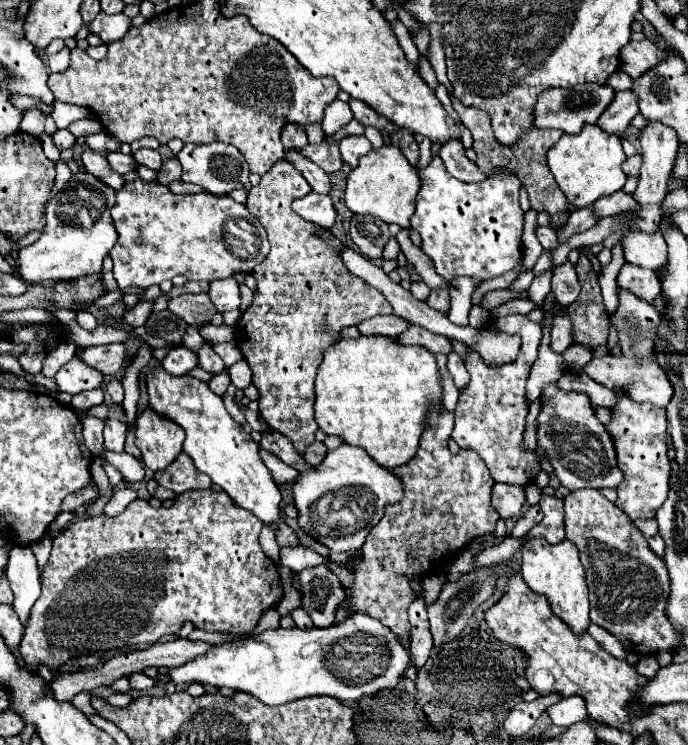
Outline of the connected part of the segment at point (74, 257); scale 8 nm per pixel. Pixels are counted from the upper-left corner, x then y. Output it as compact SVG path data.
M79 171L71 175L67 185L55 193L47 207L47 225L39 241L23 247L17 255L17 271L25 281L37 283L45 279L77 279L103 271L103 261L115 247L119 233L111 223L111 207L115 205L115 189L97 179L93 173Z

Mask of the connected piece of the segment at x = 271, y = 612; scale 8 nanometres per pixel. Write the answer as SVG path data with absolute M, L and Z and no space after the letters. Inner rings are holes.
M267 609L265 613L263 613L263 617L259 619L259 623L257 623L257 627L249 633L249 635L241 635L241 637L251 637L251 635L255 635L255 633L261 633L263 629L277 629L279 627L279 619L281 619L281 615L277 613L277 609Z

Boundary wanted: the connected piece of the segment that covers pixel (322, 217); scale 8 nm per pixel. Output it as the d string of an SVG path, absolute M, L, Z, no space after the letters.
M309 193L301 199L295 199L295 203L291 207L299 217L307 219L309 223L321 225L321 227L331 227L335 223L335 217L337 217L329 195Z

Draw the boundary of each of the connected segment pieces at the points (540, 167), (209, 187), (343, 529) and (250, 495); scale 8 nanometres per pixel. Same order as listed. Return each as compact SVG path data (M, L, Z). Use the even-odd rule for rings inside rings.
M451 95L451 101L453 101L453 109L459 113L463 125L471 131L473 135L473 149L477 151L477 167L485 173L485 175L493 175L497 167L507 167L511 171L515 171L521 179L523 185L527 185L527 191L529 191L529 199L531 199L531 207L537 209L537 211L549 211L549 215L557 213L557 211L567 211L569 209L569 203L565 199L565 195L559 191L559 185L555 183L555 177L551 175L549 167L547 167L547 151L553 147L553 143L557 143L561 139L561 131L555 131L555 129L547 129L547 131L541 131L541 129L531 129L531 131L525 131L521 135L521 143L515 145L515 147L503 147L495 135L491 133L491 115L487 115L483 109L479 107L465 107L461 105L453 95Z
M187 143L179 153L177 159L183 165L183 181L201 185L205 191L213 195L225 195L233 189L243 189L249 183L249 167L243 159L243 155L227 145L227 143Z
M341 445L335 451L329 451L327 457L315 471L303 471L301 477L295 481L293 487L293 497L295 497L295 507L299 509L299 525L325 543L331 551L347 553L347 551L357 551L363 543L365 537L369 535L371 527L379 523L383 517L383 511L391 503L399 503L403 497L403 485L399 479L395 479L395 473L387 467L379 467L367 453L363 453L361 447L351 447L351 445ZM325 493L349 493L347 503L339 509L327 515L327 519L319 519L315 515L315 505Z
M155 367L147 375L147 389L149 407L185 429L187 439L183 443L183 451L195 461L195 467L209 475L211 481L219 485L239 507L257 515L265 525L275 527L279 547L299 547L299 535L281 517L281 491L259 455L259 443L255 443L251 435L231 419L223 399L215 395L205 381L185 375L169 375L163 367Z

